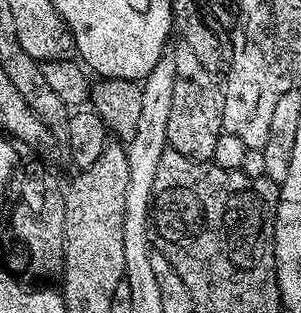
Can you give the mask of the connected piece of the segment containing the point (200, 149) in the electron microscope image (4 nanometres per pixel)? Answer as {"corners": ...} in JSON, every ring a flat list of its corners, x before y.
{"corners":[[178,42,172,53,176,60,176,84,172,88,172,116,168,116,168,146,169,149,188,156,194,162,211,161,216,152,216,140,223,134,222,117,224,116,223,87,214,79,215,75,200,64,200,60,192,53,188,44]]}

